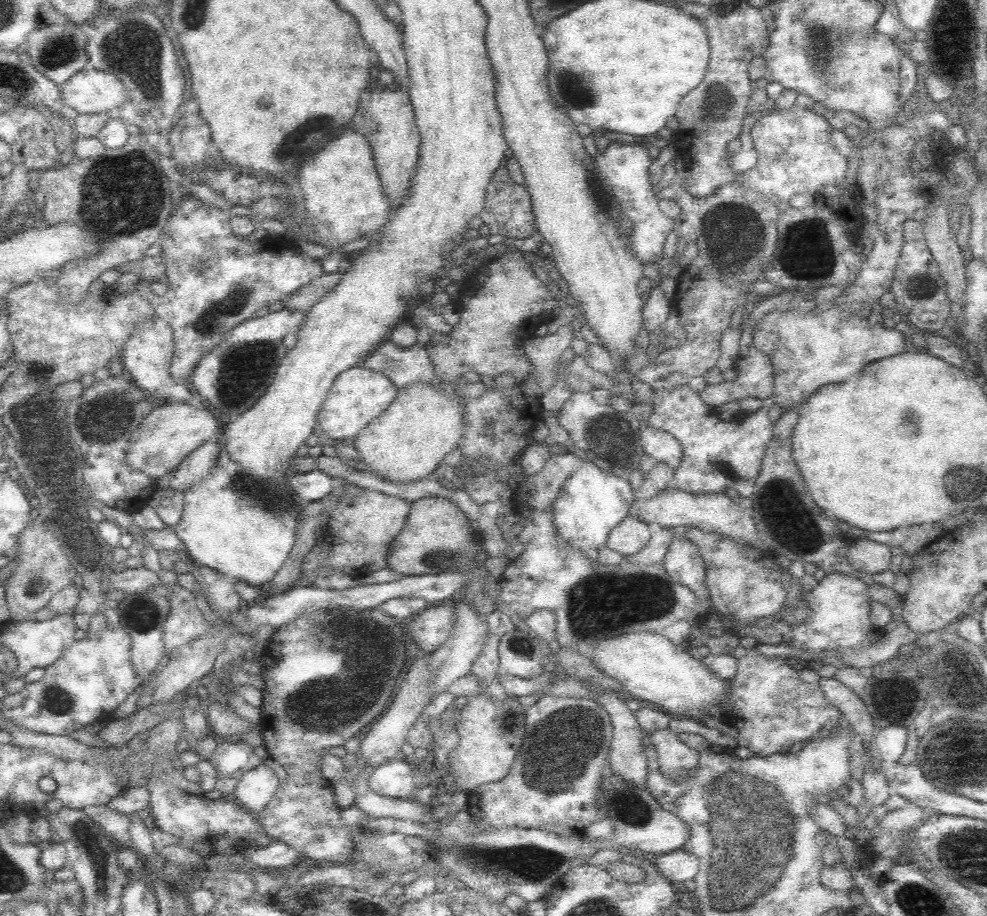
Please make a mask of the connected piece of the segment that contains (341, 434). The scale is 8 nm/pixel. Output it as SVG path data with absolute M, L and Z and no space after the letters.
M358 364L348 368L348 372L342 372L340 376L336 376L317 414L318 426L324 430L323 436L339 442L345 438L358 436L360 430L386 410L394 400L394 396L399 391L395 384L382 373L372 374L368 371L366 374L366 370L368 369Z

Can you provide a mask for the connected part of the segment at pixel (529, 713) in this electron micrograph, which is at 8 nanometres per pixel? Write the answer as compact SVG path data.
M543 694L538 700L528 702L534 706L526 706L526 738L514 759L512 770L498 782L479 786L471 795L472 801L478 804L482 813L481 819L477 820L478 826L484 832L526 827L544 829L560 838L585 837L584 830L601 818L598 814L602 806L598 803L598 792L602 784L600 772L608 759L613 734L610 715L595 699L590 698Z

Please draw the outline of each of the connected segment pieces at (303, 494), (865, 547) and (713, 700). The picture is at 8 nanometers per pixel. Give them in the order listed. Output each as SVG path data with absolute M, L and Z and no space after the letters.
M320 469L305 473L298 471L288 480L288 485L304 502L314 502L324 498L331 491L332 477Z
M858 538L852 542L847 554L848 563L854 569L870 575L890 570L892 558L888 545L878 544L868 538Z
M634 631L614 638L608 637L593 648L593 655L589 661L604 675L622 684L623 694L627 698L641 698L660 704L663 710L674 718L682 718L682 714L696 709L704 711L705 705L721 705L725 700L725 682L718 679L702 661L693 658L686 648L675 645L660 633Z

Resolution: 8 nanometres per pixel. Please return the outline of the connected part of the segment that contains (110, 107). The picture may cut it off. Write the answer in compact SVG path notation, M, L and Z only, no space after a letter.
M87 67L70 76L60 87L61 102L79 114L115 114L128 99L124 85L108 72Z

